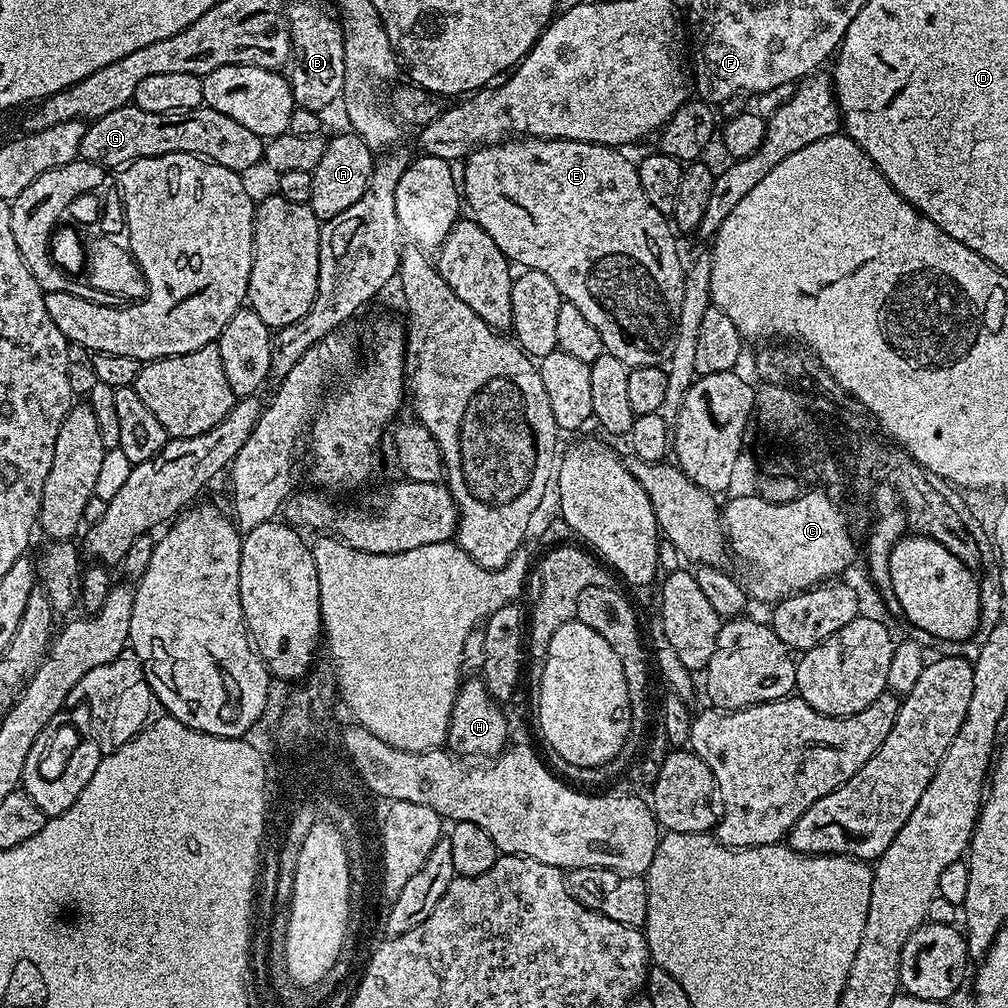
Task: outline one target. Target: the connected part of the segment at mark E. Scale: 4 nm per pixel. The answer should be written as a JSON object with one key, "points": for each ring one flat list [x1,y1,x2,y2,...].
{"points":[[522,136,519,138,509,138,502,140,498,144,489,144,483,148,477,148,475,152,469,152,463,161,464,176,462,172,462,196,472,207,470,212,471,219,478,222,478,226,482,226,482,230,486,230,486,234,490,234,490,238,494,238,494,243,498,246,498,250,502,250,504,257,513,265,519,266,521,269,527,270,533,268,542,274,546,274,546,278,550,278,550,282,554,282,554,286,558,286,561,297,567,303,578,306,578,310,582,310,582,314,586,319,594,325,594,330,598,330,602,334,602,342,604,350,610,354,614,354,614,358,618,358,623,364,627,364,629,369,641,368,642,366,660,366,665,363,666,357,669,355,669,348,672,342,672,335,675,334,676,323,678,322,679,306,682,304,683,282,685,274,685,265,680,265,680,252,676,249,676,240,672,237,674,233,673,225,670,223,669,217,665,213,654,210,654,206,650,206,650,202,646,198,646,194,642,194,642,182,638,182,638,167,635,163,631,164,620,148,611,148,605,144,595,144,594,142,578,142,577,140,544,140,540,136]]}

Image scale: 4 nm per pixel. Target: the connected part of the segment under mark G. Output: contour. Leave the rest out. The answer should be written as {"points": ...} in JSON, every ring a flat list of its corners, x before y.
{"points":[[130,103,102,118,91,121,82,134,79,159,101,164,105,170,123,169,134,160,150,160,153,156,165,156,181,152,191,156,202,156,218,166,226,166,241,174,248,171,264,158,265,141,254,130,218,114,218,110,207,106,178,110,166,114,150,114,137,104]]}

